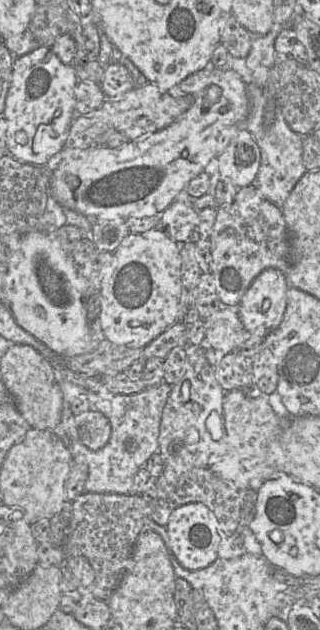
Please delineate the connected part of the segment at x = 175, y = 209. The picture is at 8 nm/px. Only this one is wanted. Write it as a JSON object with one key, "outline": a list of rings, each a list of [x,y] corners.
{"outline":[[[183,199],[174,200],[160,219],[160,228],[173,241],[190,242],[197,227],[198,211]]]}

